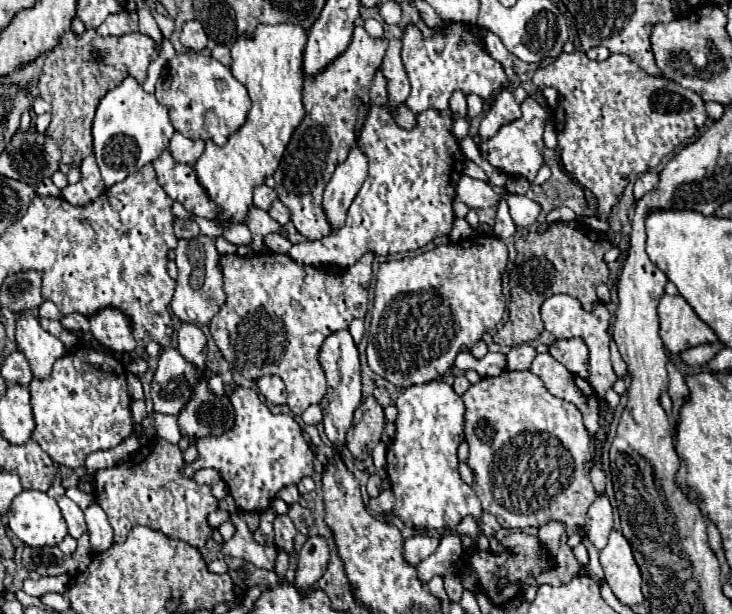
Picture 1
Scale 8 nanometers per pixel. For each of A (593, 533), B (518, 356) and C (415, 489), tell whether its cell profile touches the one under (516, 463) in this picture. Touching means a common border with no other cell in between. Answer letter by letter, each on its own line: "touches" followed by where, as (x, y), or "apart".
A: touches (587, 512)
B: touches (516, 370)
C: touches (463, 417)

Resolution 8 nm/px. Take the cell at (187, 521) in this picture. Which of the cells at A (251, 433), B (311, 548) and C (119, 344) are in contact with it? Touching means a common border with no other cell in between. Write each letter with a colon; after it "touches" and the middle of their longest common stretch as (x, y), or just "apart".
A: touches (184, 472)
B: apart
C: apart

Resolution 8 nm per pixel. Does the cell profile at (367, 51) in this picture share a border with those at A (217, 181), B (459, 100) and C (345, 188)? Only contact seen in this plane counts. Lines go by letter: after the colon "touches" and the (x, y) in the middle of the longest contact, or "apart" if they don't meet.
A: touches (296, 126)
B: apart
C: touches (328, 182)

